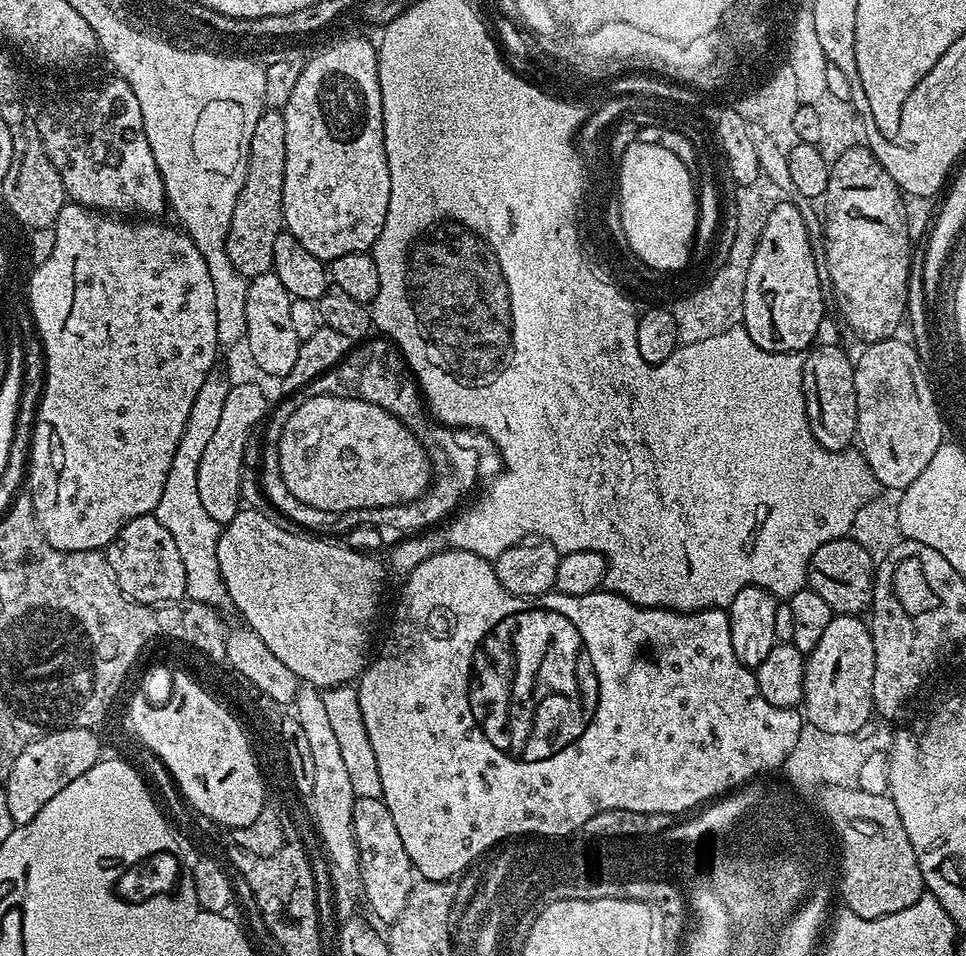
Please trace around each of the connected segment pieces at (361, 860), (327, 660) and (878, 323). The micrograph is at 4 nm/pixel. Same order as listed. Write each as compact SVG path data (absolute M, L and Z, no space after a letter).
M359 797L354 806L352 825L358 853L359 887L373 907L375 919L381 925L390 926L399 918L402 910L406 910L414 883L414 869L406 854L406 846L402 846L398 826L394 826L394 818L390 818L390 810L381 798Z
M250 507L236 513L234 519L226 525L223 525L220 541L218 542L218 566L224 579L226 590L232 599L232 608L240 611L240 616L245 620L247 627L266 644L267 649L271 651L286 666L287 670L292 670L293 674L300 682L310 684L314 688L339 688L355 681L360 673L366 667L366 657L368 652L368 631L372 628L372 619L376 616L376 607L380 604L380 591L384 588L384 572L380 569L380 564L372 556L363 556L360 552L355 552L352 548L343 548L340 544L331 544L328 540L315 540L315 535L304 534L308 536L299 536L291 527L283 523L266 518L258 514Z
M861 146L854 150L846 150L846 154L842 154L842 158L838 158L830 165L828 169L828 189L824 191L822 203L824 203L824 256L822 252L822 264L826 269L826 280L830 285L831 295L832 292L836 295L836 304L840 307L840 312L844 315L845 322L852 327L852 332L858 339L864 340L863 343L865 345L873 344L879 340L893 339L898 324L904 322L909 315L908 284L914 267L914 261L912 261L914 242L907 236L907 222L904 217L905 201L902 199L900 189L897 188L894 178L890 178L890 174L886 174L882 162L878 162L878 158L873 154L872 149L867 146Z

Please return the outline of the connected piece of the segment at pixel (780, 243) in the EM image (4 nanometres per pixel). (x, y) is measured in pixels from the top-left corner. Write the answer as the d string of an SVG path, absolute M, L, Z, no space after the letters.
M776 202L762 226L746 274L742 327L762 350L804 352L817 343L820 324L826 319L824 292L826 296L822 268L817 253L812 253L812 236L803 214L792 204Z

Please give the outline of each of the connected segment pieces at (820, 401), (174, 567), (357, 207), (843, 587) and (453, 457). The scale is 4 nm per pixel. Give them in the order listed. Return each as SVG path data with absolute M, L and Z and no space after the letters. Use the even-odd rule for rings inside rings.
M817 343L804 357L804 397L810 430L816 441L831 452L842 452L853 447L858 422L858 398L854 394L854 360L851 355L848 357L840 347L839 343Z
M155 514L126 522L126 526L122 526L115 540L108 545L106 555L110 570L114 570L116 585L136 604L172 605L187 597L186 566L182 566L182 554L178 554L178 545L170 530L158 522Z
M360 36L336 42L307 61L282 109L286 122L284 228L310 254L325 262L342 254L369 251L382 230L382 222L386 222L386 206L390 206L390 166L384 145L382 90L376 65L378 48L373 41L371 44Z
M850 536L831 539L814 552L808 567L808 586L825 599L837 615L861 615L872 603L876 561Z
M387 338L372 339L365 339L359 346L353 347L352 351L339 360L329 372L322 373L317 380L312 381L306 392L308 396L354 398L370 402L374 406L382 406L384 412L397 416L418 437L428 452L429 460L444 460L433 471L428 500L424 500L424 504L416 501L416 508L408 508L408 528L416 528L424 534L437 527L436 516L447 517L457 507L455 504L475 486L476 475L480 472L480 460L476 457L474 449L459 444L452 437L455 436L453 429L430 418L420 385L416 383L415 376L410 374L399 348ZM420 508L424 508L424 512L420 512Z

